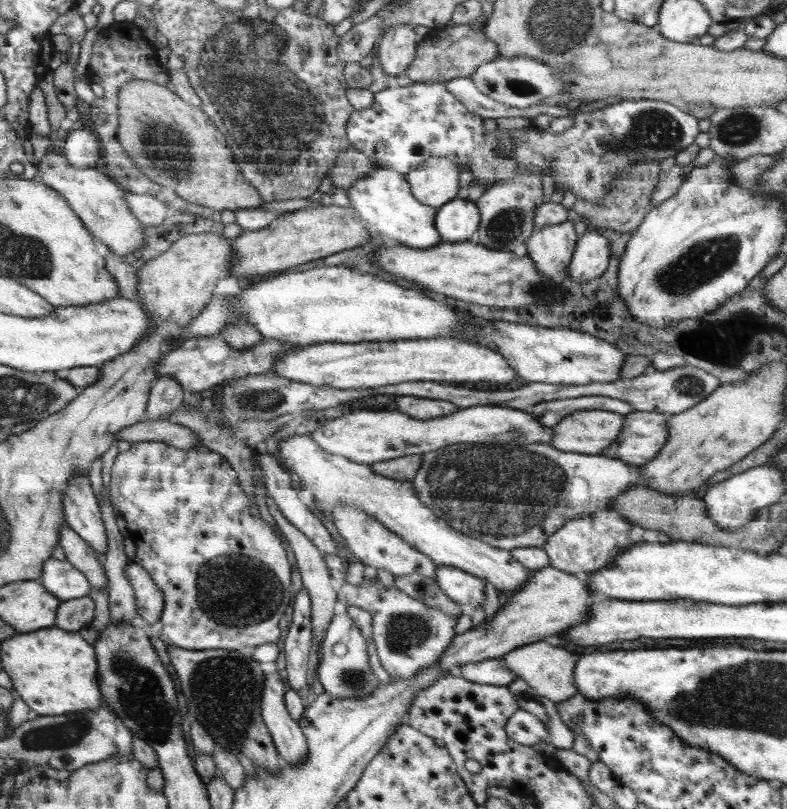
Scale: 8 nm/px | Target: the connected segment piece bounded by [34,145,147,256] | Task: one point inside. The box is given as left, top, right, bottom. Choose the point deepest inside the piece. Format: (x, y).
(101, 204)

